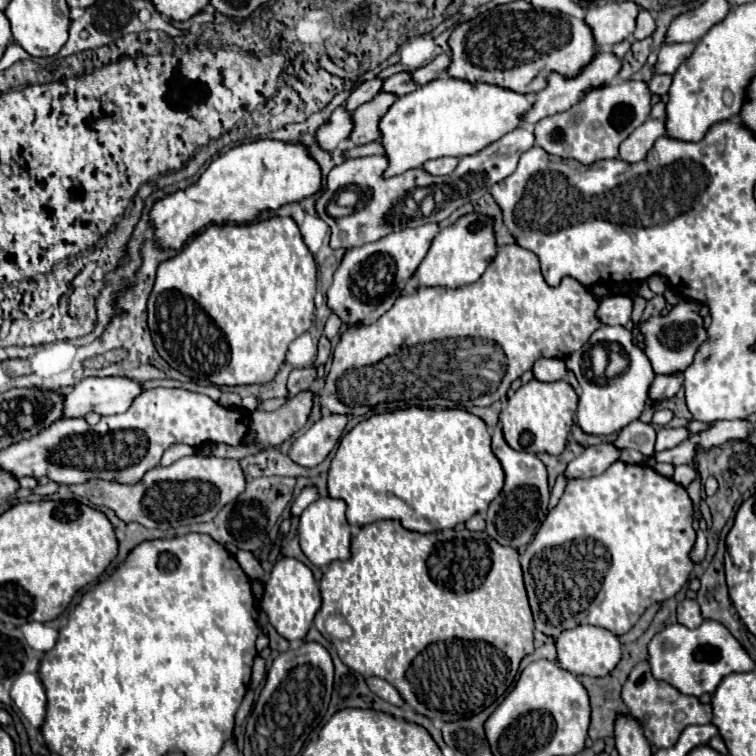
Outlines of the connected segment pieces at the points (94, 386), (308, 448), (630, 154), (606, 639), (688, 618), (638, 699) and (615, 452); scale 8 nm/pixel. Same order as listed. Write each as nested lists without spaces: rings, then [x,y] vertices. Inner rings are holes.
[[[126,376],[84,378],[66,394],[64,418],[80,418],[88,412],[98,412],[102,416],[122,414],[140,392],[140,382],[128,380]]]
[[[324,414],[318,422],[314,422],[304,434],[294,440],[290,458],[306,468],[320,464],[338,444],[346,424],[348,416],[344,414]]]
[[[650,118],[640,128],[636,128],[622,144],[620,144],[620,158],[626,162],[640,162],[648,156],[652,144],[664,136],[664,120]]]
[[[590,624],[564,630],[556,640],[560,666],[572,674],[586,674],[586,676],[606,676],[608,672],[612,672],[620,660],[620,648],[622,644],[612,632],[600,626],[590,626]]]
[[[682,600],[678,604],[678,622],[688,626],[688,628],[696,628],[702,622],[702,614],[700,614],[700,606],[696,600]]]
[[[640,662],[628,676],[624,688],[622,688],[622,698],[628,706],[628,712],[642,722],[648,740],[656,748],[670,748],[678,742],[680,732],[690,726],[690,724],[708,724],[712,720],[712,708],[710,704],[700,704],[698,698],[694,696],[684,696],[670,684],[652,678],[648,662]]]
[[[606,440],[596,446],[588,446],[576,460],[572,460],[566,468],[568,478],[592,478],[610,468],[616,460],[620,460],[620,448],[614,442]]]

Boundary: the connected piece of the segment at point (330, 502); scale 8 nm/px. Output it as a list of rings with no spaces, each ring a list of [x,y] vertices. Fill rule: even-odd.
[[[318,498],[312,502],[300,516],[300,526],[298,526],[298,536],[300,536],[300,546],[306,558],[322,568],[328,566],[334,560],[348,560],[350,544],[352,544],[352,534],[350,526],[346,520],[346,504],[344,500],[334,500],[334,498]]]

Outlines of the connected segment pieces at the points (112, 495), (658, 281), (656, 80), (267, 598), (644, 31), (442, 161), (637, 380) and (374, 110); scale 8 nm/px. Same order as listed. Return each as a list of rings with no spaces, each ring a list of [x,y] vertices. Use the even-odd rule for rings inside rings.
[[[186,456],[170,466],[152,468],[138,484],[116,484],[106,480],[90,480],[74,484],[70,490],[82,498],[88,498],[96,506],[106,506],[124,522],[138,522],[146,528],[168,530],[182,524],[210,522],[220,508],[236,500],[246,488],[246,476],[238,460],[230,458],[200,458]]]
[[[652,275],[646,281],[651,291],[655,294],[663,294],[669,287],[665,278],[660,275]]]
[[[656,74],[656,76],[648,82],[650,92],[652,92],[652,94],[660,94],[660,96],[668,96],[670,84],[672,84],[672,74],[664,74],[664,76]]]
[[[282,558],[274,564],[270,580],[266,584],[262,608],[270,620],[270,624],[276,628],[280,636],[284,636],[288,642],[304,640],[308,634],[308,628],[314,620],[314,614],[320,608],[320,590],[318,582],[314,580],[312,572],[296,558]]]
[[[642,10],[638,14],[638,20],[636,20],[634,38],[636,40],[644,40],[644,38],[650,38],[654,32],[656,32],[656,20],[654,20],[654,16],[648,10]]]
[[[434,158],[424,164],[424,170],[430,174],[450,174],[458,166],[458,158]]]
[[[602,326],[600,330],[596,330],[582,350],[578,350],[566,358],[566,366],[574,372],[574,376],[580,382],[580,388],[582,388],[576,422],[586,434],[590,434],[590,436],[616,434],[624,426],[628,426],[630,422],[640,418],[644,404],[648,400],[648,388],[654,380],[654,372],[652,372],[652,366],[650,366],[648,358],[644,356],[644,352],[632,344],[632,334],[624,326]],[[594,344],[602,344],[604,348],[614,350],[614,352],[618,348],[618,354],[628,360],[628,366],[624,368],[624,372],[616,374],[610,380],[596,376],[592,372],[592,362],[590,362],[590,350]]]
[[[380,92],[374,100],[362,104],[358,110],[352,112],[354,130],[350,140],[354,144],[368,144],[372,140],[380,138],[380,116],[388,112],[388,108],[398,100],[398,96],[392,96],[390,92]]]

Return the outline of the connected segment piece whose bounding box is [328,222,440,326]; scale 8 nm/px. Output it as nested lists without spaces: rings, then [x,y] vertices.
[[[430,222],[416,228],[390,232],[388,236],[360,248],[348,248],[334,272],[334,282],[328,288],[328,308],[346,326],[360,326],[378,320],[384,312],[388,312],[388,308],[392,308],[400,292],[406,288],[418,264],[424,260],[438,230],[438,224]]]

